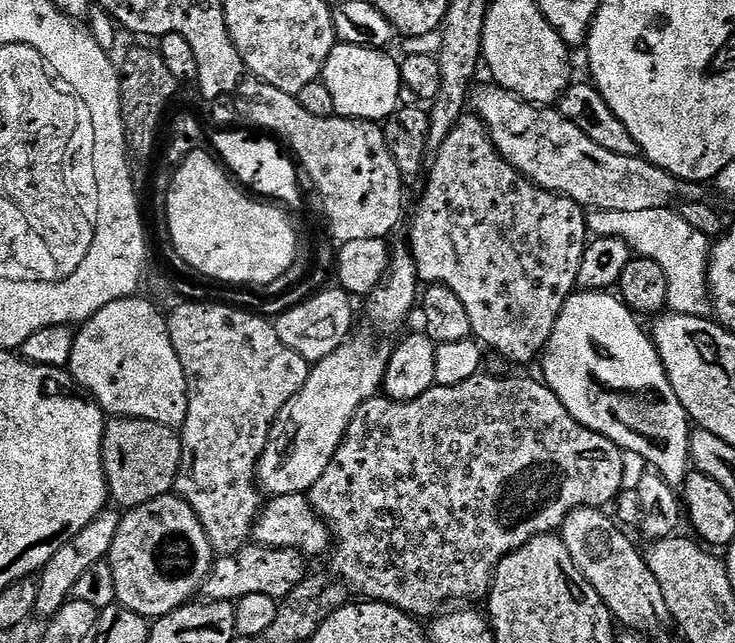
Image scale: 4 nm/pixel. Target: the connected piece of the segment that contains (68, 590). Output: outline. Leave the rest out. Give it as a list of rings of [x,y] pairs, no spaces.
[[[111,510],[100,512],[98,518],[90,522],[90,526],[78,530],[78,534],[74,534],[74,538],[70,538],[70,542],[66,542],[66,546],[62,546],[62,550],[58,550],[58,554],[54,554],[54,558],[50,558],[50,562],[46,562],[46,566],[40,569],[36,580],[38,602],[35,615],[41,616],[41,621],[47,622],[54,614],[58,614],[58,610],[62,610],[64,603],[70,599],[74,582],[78,582],[78,578],[82,578],[82,574],[86,574],[86,570],[94,566],[94,562],[105,559],[111,552],[122,519],[121,513],[116,512]]]

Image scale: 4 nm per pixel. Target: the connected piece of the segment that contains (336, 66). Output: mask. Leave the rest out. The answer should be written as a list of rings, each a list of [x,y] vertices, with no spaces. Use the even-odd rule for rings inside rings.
[[[336,43],[334,50],[330,50],[330,58],[326,58],[322,79],[326,90],[330,90],[330,99],[334,102],[337,116],[346,119],[362,119],[383,122],[396,113],[401,107],[400,94],[400,66],[394,59],[388,57],[387,51],[378,48],[367,48],[357,44],[347,47]],[[348,52],[352,61],[348,64]],[[352,71],[352,76],[348,73]]]

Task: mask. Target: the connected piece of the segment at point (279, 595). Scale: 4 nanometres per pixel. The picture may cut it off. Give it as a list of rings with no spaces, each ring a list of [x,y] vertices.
[[[249,542],[234,554],[221,556],[213,563],[202,585],[203,599],[235,602],[246,598],[246,594],[266,594],[279,602],[304,581],[304,563],[304,553],[294,548],[264,548],[261,544]]]

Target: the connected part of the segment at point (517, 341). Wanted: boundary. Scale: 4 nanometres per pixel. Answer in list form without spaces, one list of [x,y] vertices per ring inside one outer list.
[[[465,114],[460,117],[456,127],[452,129],[446,142],[442,142],[435,156],[436,161],[428,172],[428,185],[425,186],[424,193],[420,196],[420,205],[412,216],[412,225],[408,228],[408,241],[406,241],[412,254],[412,261],[416,264],[417,277],[428,286],[445,284],[447,288],[454,290],[454,294],[458,294],[458,298],[462,298],[462,306],[466,306],[466,314],[470,318],[471,335],[485,349],[493,348],[498,355],[505,356],[516,364],[528,364],[532,359],[535,361],[548,344],[550,334],[554,330],[554,322],[558,322],[558,314],[562,306],[568,301],[569,296],[577,291],[578,266],[582,266],[582,254],[590,240],[585,209],[570,198],[557,196],[554,192],[539,188],[538,185],[527,180],[517,168],[510,166],[510,162],[500,157],[500,151],[488,137],[488,129],[481,124],[479,116],[475,114]]]

